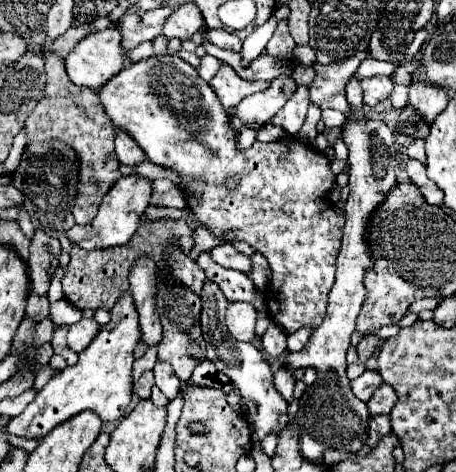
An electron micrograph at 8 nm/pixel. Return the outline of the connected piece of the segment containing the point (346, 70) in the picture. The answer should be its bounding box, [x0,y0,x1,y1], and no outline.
[309,51,369,115]

